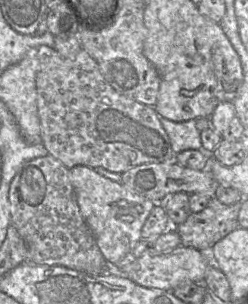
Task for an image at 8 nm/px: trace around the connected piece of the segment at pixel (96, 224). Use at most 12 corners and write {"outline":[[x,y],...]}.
{"outline":[[84,165],[69,178],[108,264],[130,259],[156,203]]}

